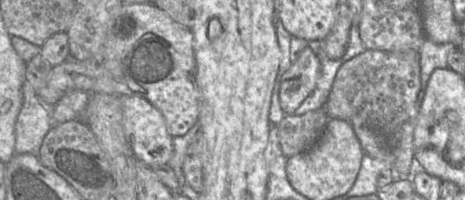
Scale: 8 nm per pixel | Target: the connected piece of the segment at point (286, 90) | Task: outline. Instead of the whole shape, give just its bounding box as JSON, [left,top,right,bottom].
[279,47,321,115]

